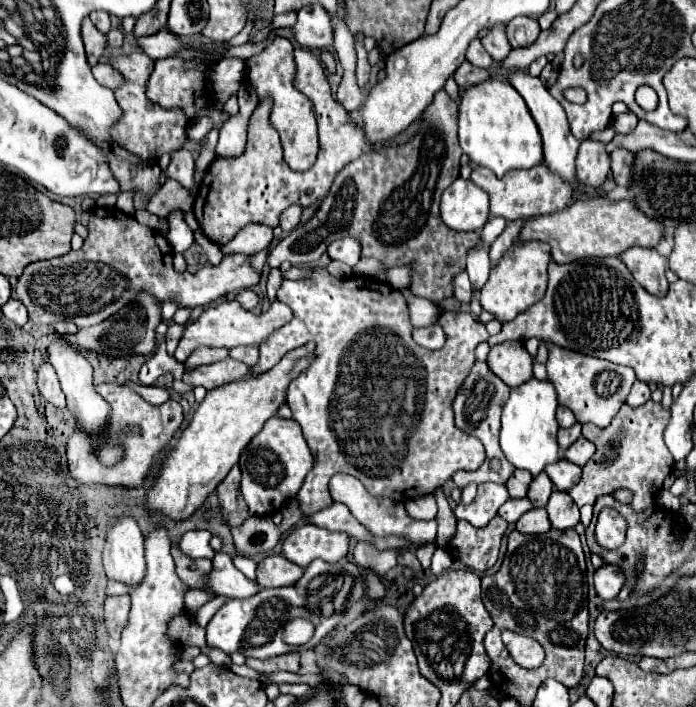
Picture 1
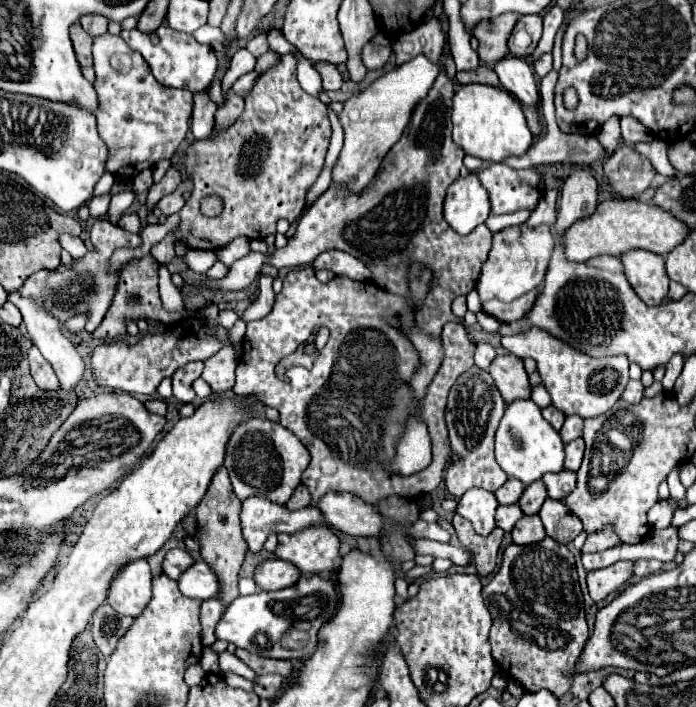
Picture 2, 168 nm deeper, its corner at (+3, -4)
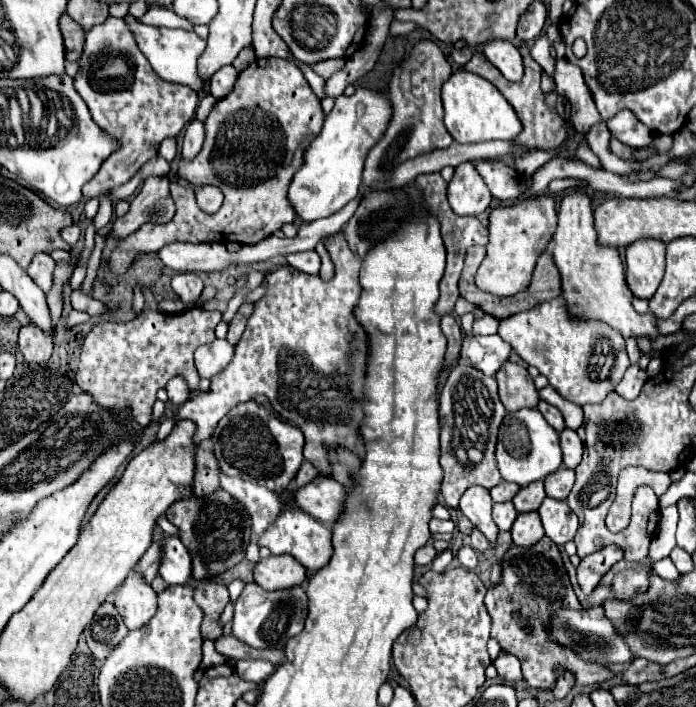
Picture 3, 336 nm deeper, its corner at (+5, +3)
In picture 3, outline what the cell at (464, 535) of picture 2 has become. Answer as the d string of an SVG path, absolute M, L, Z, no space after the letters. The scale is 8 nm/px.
M474 529L470 535L470 547L476 551L486 551L490 545L488 545L488 539L478 529Z

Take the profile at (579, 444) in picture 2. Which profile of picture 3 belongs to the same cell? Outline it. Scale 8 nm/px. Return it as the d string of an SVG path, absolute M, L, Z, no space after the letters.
M564 429L560 433L560 447L562 447L562 453L564 453L564 465L568 469L574 469L580 459L582 459L582 441L580 437L576 435L576 431L572 429Z

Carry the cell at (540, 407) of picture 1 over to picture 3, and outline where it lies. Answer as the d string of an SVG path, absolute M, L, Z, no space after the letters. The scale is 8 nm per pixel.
M520 409L514 413L506 413L500 431L498 431L498 447L496 461L504 481L526 487L534 481L542 481L550 473L562 467L562 451L558 445L558 433L552 429L538 409Z

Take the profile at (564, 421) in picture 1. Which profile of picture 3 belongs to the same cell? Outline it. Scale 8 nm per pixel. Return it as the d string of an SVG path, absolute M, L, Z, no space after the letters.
M540 401L538 403L538 411L544 415L544 419L560 433L566 425L564 425L564 419L562 419L562 413L556 409L556 407L552 407L550 403L546 403L546 401Z

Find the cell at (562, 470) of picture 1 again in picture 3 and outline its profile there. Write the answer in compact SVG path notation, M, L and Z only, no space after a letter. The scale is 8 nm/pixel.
M558 469L558 473L552 473L544 479L544 487L546 487L546 495L558 501L564 501L570 493L574 485L574 471L572 469Z

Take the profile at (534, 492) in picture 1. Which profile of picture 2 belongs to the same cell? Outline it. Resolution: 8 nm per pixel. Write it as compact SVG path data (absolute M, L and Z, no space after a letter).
M538 480L536 484L530 484L524 490L524 494L522 494L522 498L520 498L518 504L520 504L520 508L522 508L524 514L538 514L538 510L542 508L542 504L544 504L546 498L548 498L546 486L544 486L542 480Z

